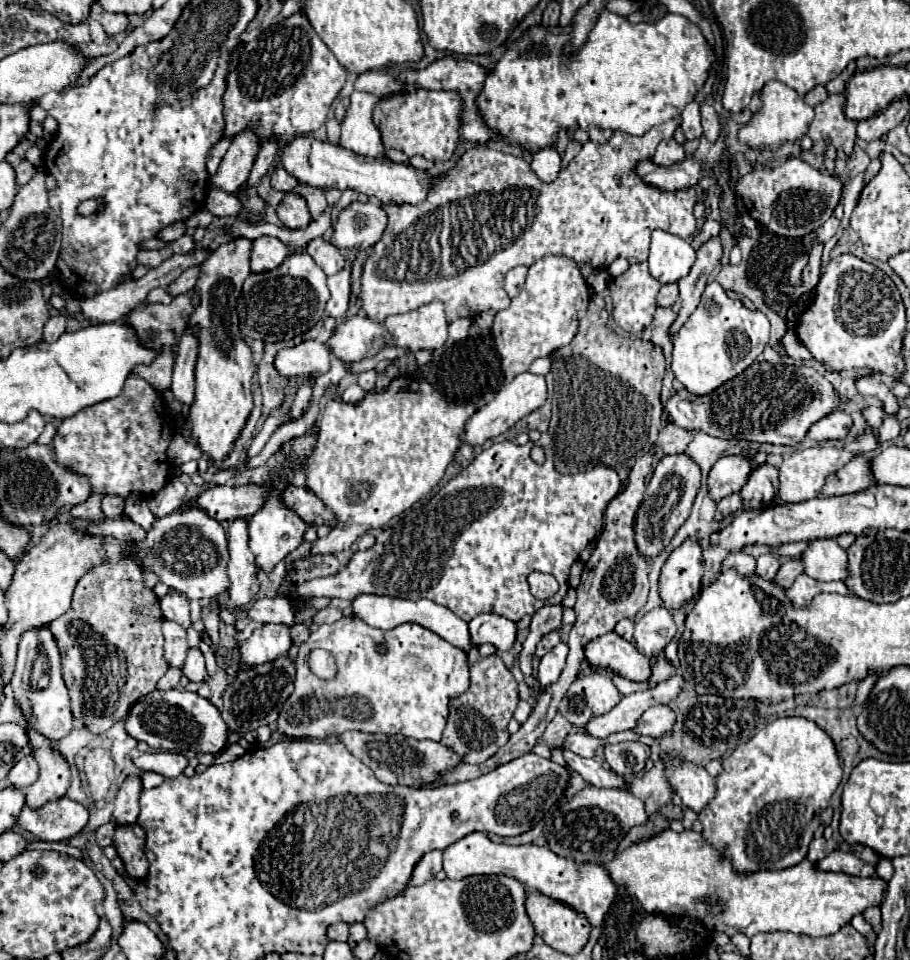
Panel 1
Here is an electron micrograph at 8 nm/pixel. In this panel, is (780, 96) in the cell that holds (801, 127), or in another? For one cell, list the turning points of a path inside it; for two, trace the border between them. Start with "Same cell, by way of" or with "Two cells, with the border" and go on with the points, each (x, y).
Same cell, by way of (787, 113)

